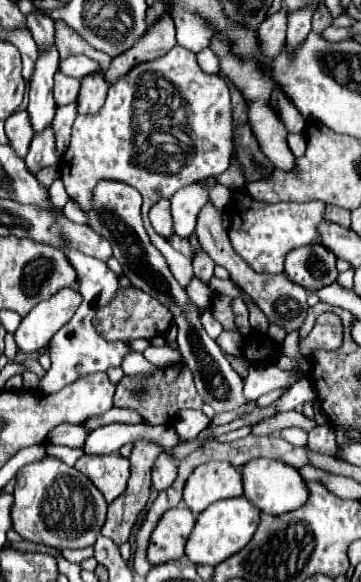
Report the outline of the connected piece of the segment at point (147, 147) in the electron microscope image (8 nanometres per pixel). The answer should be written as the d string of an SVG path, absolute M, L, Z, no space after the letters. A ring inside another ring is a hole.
M177 44L173 50L169 50L165 56L159 56L159 58L149 60L149 62L135 64L135 66L133 66L127 74L119 76L119 78L117 78L117 80L109 86L107 100L105 100L103 108L101 108L97 114L85 114L85 116L83 116L83 114L79 114L79 116L75 118L69 148L67 148L67 152L63 154L61 164L59 164L59 170L61 170L61 180L63 180L63 184L65 184L67 194L69 194L69 196L71 196L71 198L73 198L73 200L81 206L81 210L83 210L83 212L87 212L87 210L91 208L91 194L93 194L95 184L97 184L101 178L105 178L105 180L119 180L119 182L125 182L125 184L129 184L129 186L137 188L137 190L141 192L141 196L143 196L143 222L145 222L145 230L147 230L149 238L151 238L151 240L153 240L153 244L159 248L159 252L165 256L165 260L167 260L167 264L169 264L169 268L171 268L173 276L179 280L179 284L187 286L187 284L189 284L189 280L191 280L191 276L193 276L191 260L189 260L189 258L185 258L181 252L177 252L177 250L175 250L175 248L167 242L167 238L157 236L157 232L153 230L151 220L149 220L149 210L151 210L151 206L153 206L157 200L161 200L161 198L171 198L171 196L173 196L179 188L183 188L185 184L193 184L193 182L203 180L203 178L207 178L207 176L213 176L213 174L221 174L221 172L225 172L225 170L227 170L227 166L229 166L229 158L231 158L231 154L233 154L233 140L231 140L233 130L231 130L231 128L233 128L233 124L231 124L231 102L229 102L229 88L227 88L225 78L223 78L221 74L207 74L207 72L203 72L203 70L199 68L197 60L195 60L195 54L193 54L193 52L189 52L189 50L185 50L185 48ZM133 116L137 116L137 138L135 138L135 130L133 130Z

